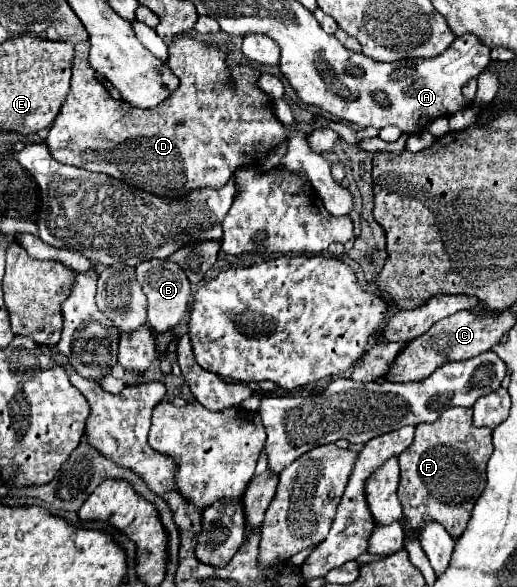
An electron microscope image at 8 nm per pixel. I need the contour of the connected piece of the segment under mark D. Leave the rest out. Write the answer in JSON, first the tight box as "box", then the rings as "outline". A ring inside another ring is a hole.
{"box":[45,37,289,197],"outline":[[[193,37],[175,39],[169,45],[169,67],[179,75],[181,85],[161,105],[137,109],[125,101],[115,101],[109,95],[95,79],[95,71],[89,65],[89,41],[77,43],[71,89],[45,139],[49,153],[59,163],[111,175],[157,197],[185,197],[189,191],[205,187],[219,189],[239,167],[261,167],[259,161],[285,141],[289,129],[275,119],[273,103],[255,87],[259,71],[249,65],[227,67],[225,55],[227,51],[217,43],[205,43]],[[227,79],[233,79],[235,85],[227,87]]]}

